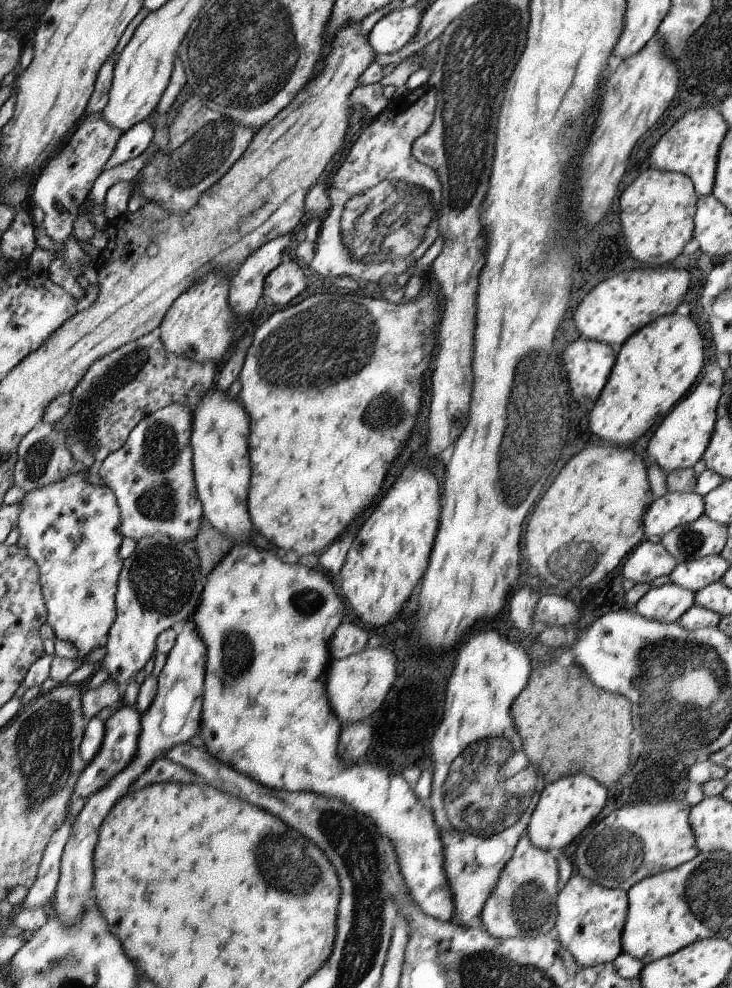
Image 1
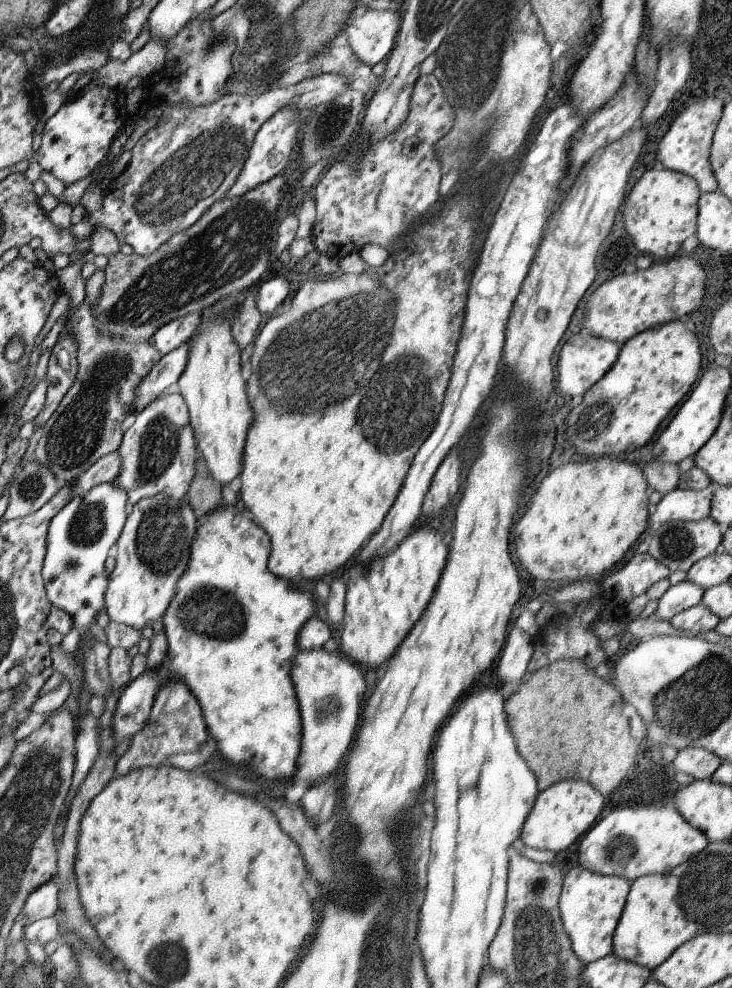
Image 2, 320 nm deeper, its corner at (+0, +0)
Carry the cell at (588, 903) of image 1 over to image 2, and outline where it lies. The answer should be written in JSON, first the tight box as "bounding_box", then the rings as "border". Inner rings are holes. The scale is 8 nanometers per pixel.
{"bounding_box":[559,865,631,966],"border":[[[580,865],[565,874],[559,896],[559,911],[563,929],[583,966],[612,953],[613,934],[624,910],[631,883],[627,878],[595,873]]]}

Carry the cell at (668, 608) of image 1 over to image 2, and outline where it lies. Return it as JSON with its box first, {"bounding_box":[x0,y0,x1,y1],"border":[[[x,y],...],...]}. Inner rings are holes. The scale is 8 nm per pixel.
{"bounding_box":[654,579,704,623],"border":[[[685,579],[670,588],[659,598],[654,617],[667,623],[675,614],[701,603],[704,589]]]}

